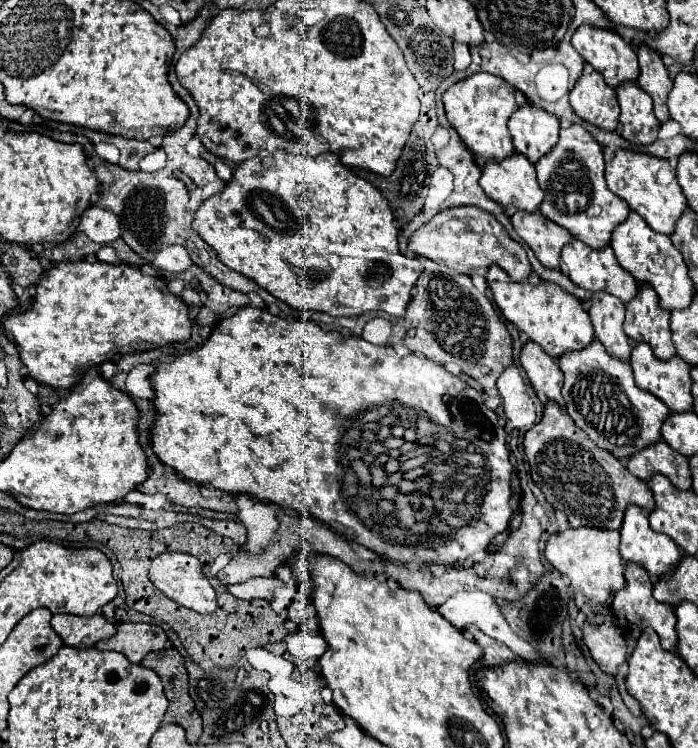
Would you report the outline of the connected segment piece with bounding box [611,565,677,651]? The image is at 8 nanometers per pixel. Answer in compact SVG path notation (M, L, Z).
M625 565L625 589L619 589L615 593L611 609L613 609L613 615L615 615L617 623L619 623L619 627L625 633L631 633L637 639L643 629L651 627L651 629L657 631L657 635L661 639L661 645L665 645L665 649L671 651L677 645L677 633L675 633L677 617L675 617L675 609L669 609L669 605L661 605L653 597L651 589L653 589L653 583L651 583L649 573L645 573L645 569L641 569L639 565Z

